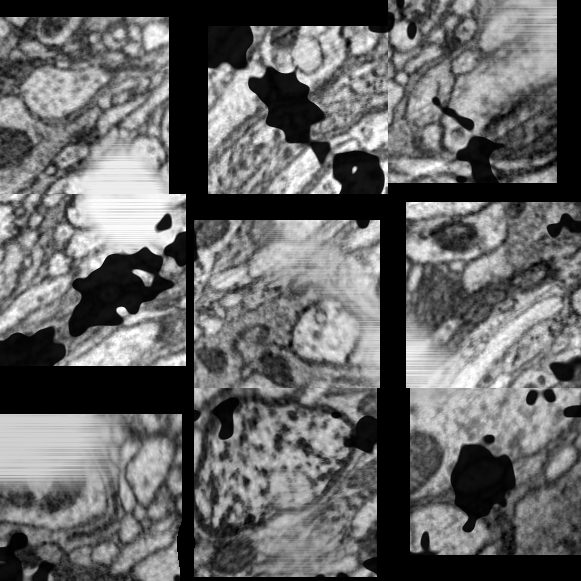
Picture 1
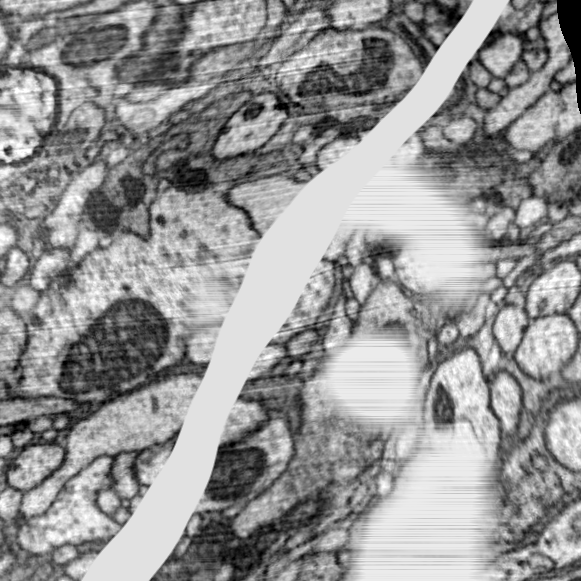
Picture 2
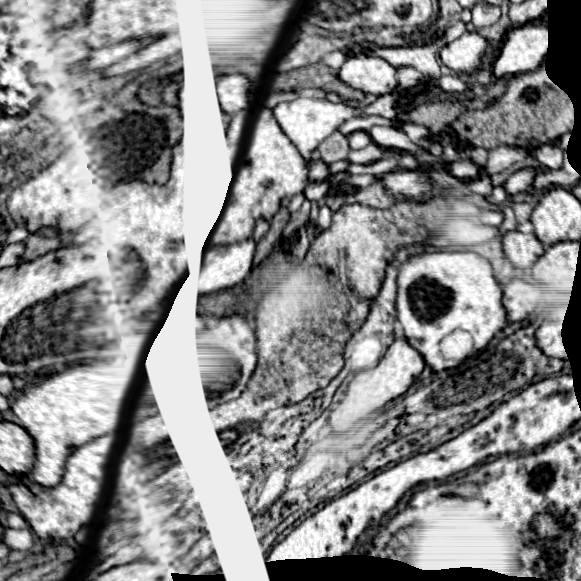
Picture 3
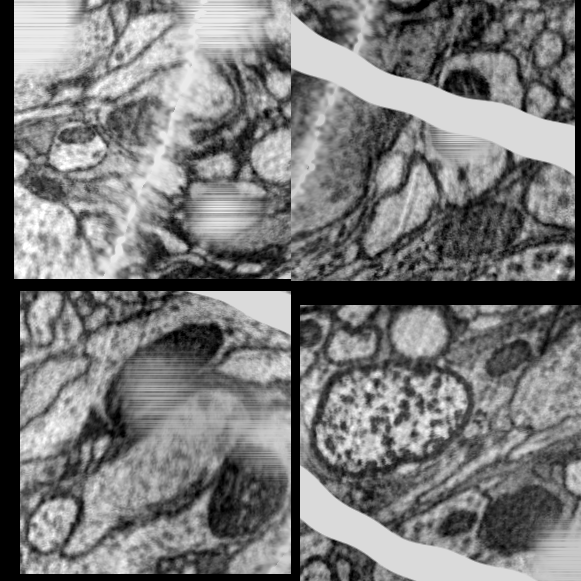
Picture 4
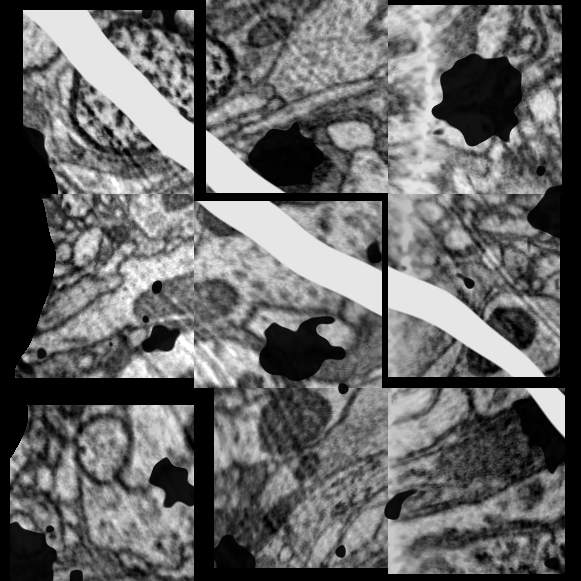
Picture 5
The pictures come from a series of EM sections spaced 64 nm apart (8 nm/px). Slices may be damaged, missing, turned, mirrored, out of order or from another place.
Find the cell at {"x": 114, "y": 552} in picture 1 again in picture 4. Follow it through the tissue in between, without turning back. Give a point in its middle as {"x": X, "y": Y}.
{"x": 282, "y": 157}

